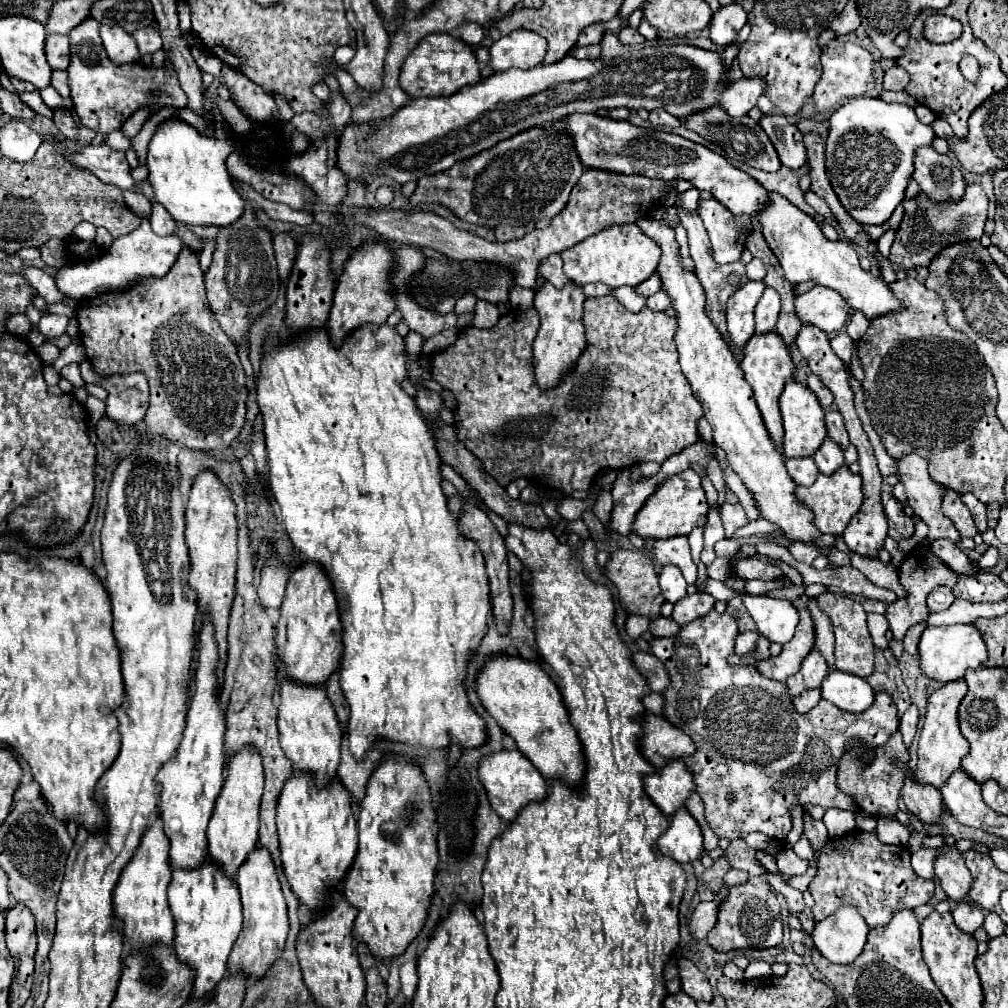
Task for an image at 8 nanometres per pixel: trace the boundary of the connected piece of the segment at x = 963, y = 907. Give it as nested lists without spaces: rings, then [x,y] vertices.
[[[961,902],[961,904],[953,910],[953,918],[955,918],[955,924],[957,924],[965,934],[973,934],[975,930],[979,930],[979,928],[983,926],[985,914],[983,914],[977,906]]]

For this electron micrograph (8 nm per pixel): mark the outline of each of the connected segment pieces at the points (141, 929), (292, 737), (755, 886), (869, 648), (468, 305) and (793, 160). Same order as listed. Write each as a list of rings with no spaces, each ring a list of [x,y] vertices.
[[[155,816],[153,824],[145,830],[137,852],[127,862],[121,872],[119,884],[113,894],[113,910],[117,918],[123,918],[125,928],[123,936],[131,944],[131,948],[147,948],[153,942],[173,942],[173,914],[169,914],[167,904],[167,886],[171,882],[171,866],[169,866],[169,838],[161,830],[161,818]]]
[[[283,674],[279,690],[279,740],[285,756],[293,762],[293,770],[311,772],[319,786],[333,780],[339,766],[341,736],[333,704],[325,698],[325,686],[305,686]]]
[[[767,872],[751,878],[747,884],[731,886],[729,896],[719,906],[719,918],[715,928],[709,932],[707,940],[713,950],[729,952],[729,950],[745,950],[745,948],[771,948],[779,946],[783,936],[781,924],[781,906],[777,902],[777,894],[767,882]]]
[[[825,592],[817,598],[819,608],[829,616],[831,624],[833,624],[833,634],[835,634],[835,664],[837,670],[847,672],[847,674],[855,674],[861,678],[869,678],[873,674],[873,640],[867,628],[867,620],[865,620],[865,610],[859,602],[855,602],[851,596],[845,594],[835,594],[835,592]]]
[[[466,292],[461,299],[457,300],[454,309],[455,314],[459,316],[463,313],[474,311],[477,300],[472,292]]]
[[[763,116],[759,120],[761,128],[773,142],[779,160],[791,170],[799,170],[807,162],[807,152],[803,146],[803,134],[785,116]]]

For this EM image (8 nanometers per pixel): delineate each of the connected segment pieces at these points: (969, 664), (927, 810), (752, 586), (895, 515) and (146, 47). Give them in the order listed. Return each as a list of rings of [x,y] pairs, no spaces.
[[[953,624],[953,626],[929,626],[921,634],[919,642],[919,660],[921,670],[939,682],[959,680],[967,670],[981,668],[987,660],[987,646],[981,638],[977,626],[971,624]]]
[[[907,776],[901,796],[905,800],[907,810],[915,814],[923,824],[927,826],[941,824],[941,814],[945,812],[945,804],[941,802],[941,792],[937,788],[921,786],[913,782],[913,776]]]
[[[753,580],[753,582],[747,582],[745,584],[745,592],[749,592],[751,596],[759,596],[759,594],[765,594],[773,588],[781,588],[781,580],[773,580],[773,582],[761,582],[761,580]]]
[[[883,492],[881,502],[885,508],[885,516],[889,520],[889,536],[893,536],[895,540],[911,536],[911,516],[903,512],[901,502],[893,498],[891,492]]]
[[[147,26],[147,28],[141,28],[141,30],[135,30],[131,36],[133,36],[133,40],[137,42],[137,48],[139,48],[141,56],[145,56],[145,54],[155,54],[157,50],[163,48],[163,42],[161,42],[159,32],[153,30],[153,28],[149,28],[149,26]]]

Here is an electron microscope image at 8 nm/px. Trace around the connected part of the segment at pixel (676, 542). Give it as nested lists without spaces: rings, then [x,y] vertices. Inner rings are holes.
[[[667,538],[667,540],[655,540],[653,542],[653,558],[661,564],[675,564],[687,584],[695,584],[697,580],[697,566],[691,560],[691,552],[689,552],[689,542],[687,538]]]

